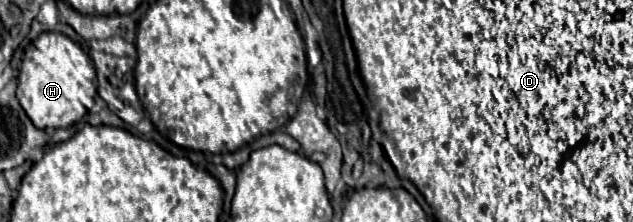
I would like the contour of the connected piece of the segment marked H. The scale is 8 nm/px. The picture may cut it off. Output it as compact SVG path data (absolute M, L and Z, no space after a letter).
M42 32L26 50L18 74L18 102L36 128L68 128L95 104L96 70L90 56L60 32Z

